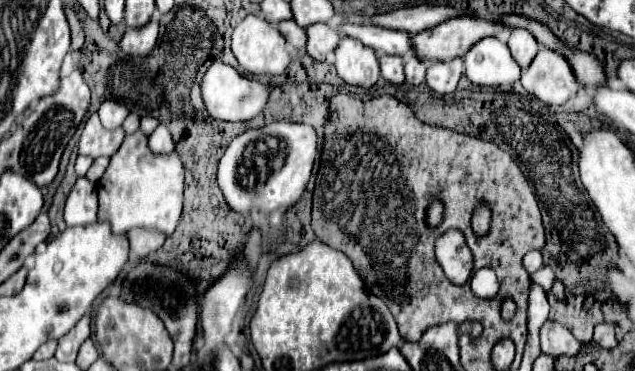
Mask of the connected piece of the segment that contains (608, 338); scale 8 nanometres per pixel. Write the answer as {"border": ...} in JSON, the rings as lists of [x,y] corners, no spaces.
{"border":[[[599,323],[595,325],[595,335],[593,339],[603,345],[605,349],[611,349],[611,347],[617,347],[619,345],[619,337],[617,337],[617,327],[615,325],[609,325],[609,323]]]}

